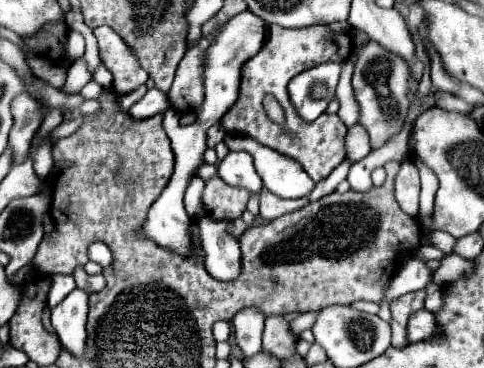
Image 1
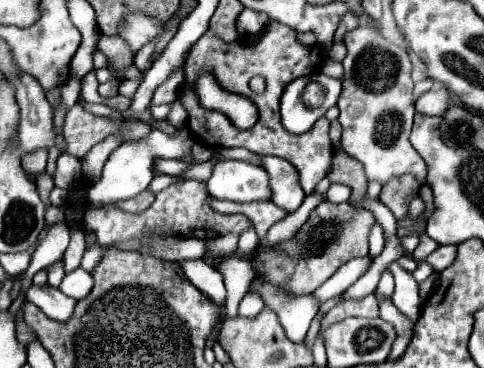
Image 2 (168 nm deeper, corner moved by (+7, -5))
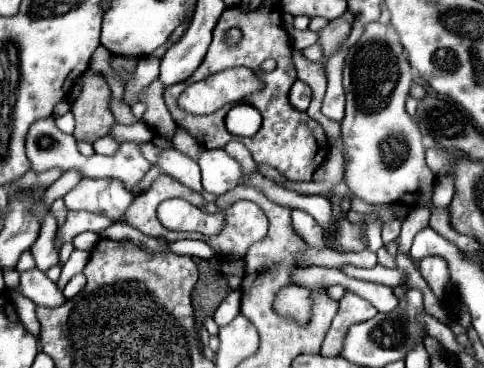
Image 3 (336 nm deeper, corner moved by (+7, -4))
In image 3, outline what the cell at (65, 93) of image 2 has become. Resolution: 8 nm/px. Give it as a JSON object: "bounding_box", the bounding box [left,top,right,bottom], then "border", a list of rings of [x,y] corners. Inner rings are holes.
{"bounding_box":[56,112,75,134],"border":[[[71,112],[56,119],[57,127],[66,134],[73,134],[75,129],[75,119]]]}

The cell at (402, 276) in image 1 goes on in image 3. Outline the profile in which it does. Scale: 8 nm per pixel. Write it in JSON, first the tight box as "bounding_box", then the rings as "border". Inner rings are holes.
{"bounding_box":[382,219,402,246],"border":[[[395,219],[388,223],[382,225],[382,239],[383,243],[386,246],[386,243],[394,241],[398,238],[401,231],[402,223]]]}

